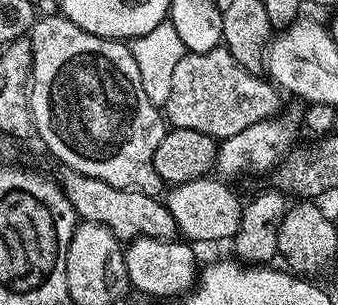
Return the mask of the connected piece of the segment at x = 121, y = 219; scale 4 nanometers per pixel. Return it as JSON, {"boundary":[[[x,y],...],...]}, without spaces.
{"boundary":[[[62,168],[60,174],[62,192],[68,202],[72,202],[79,221],[87,220],[100,226],[108,226],[108,230],[112,230],[123,242],[135,240],[138,236],[169,240],[175,235],[174,219],[161,199],[143,192],[134,192],[130,188],[113,188],[108,186],[108,182],[88,178],[71,168]]]}

